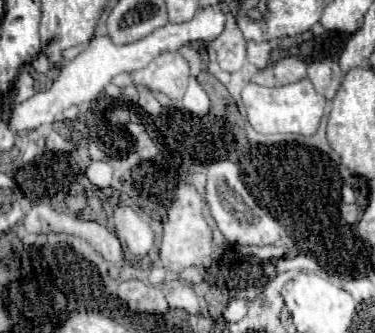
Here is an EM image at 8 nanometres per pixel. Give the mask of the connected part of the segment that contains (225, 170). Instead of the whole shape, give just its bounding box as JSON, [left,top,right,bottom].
[206,160,284,248]

